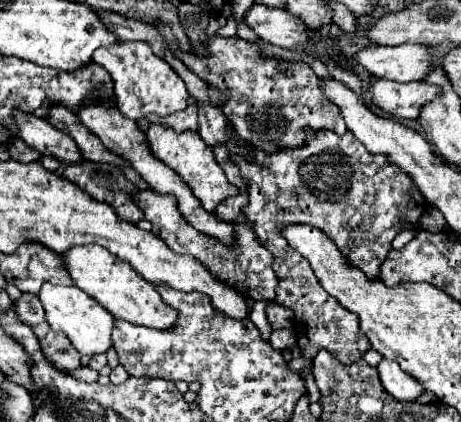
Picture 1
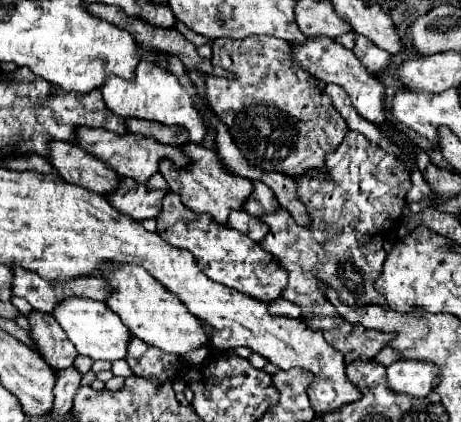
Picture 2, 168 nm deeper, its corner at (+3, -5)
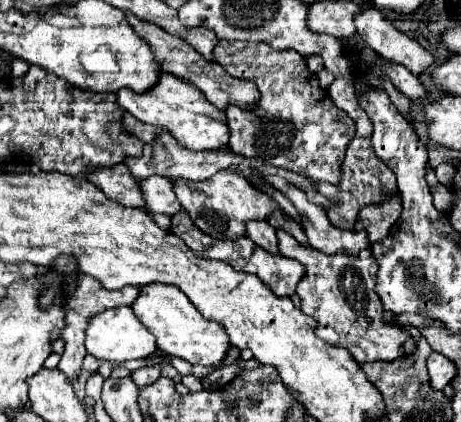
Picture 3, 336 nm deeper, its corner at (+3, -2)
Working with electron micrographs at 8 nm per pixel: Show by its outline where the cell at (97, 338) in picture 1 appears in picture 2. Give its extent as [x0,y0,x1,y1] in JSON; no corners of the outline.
[53,297,133,361]

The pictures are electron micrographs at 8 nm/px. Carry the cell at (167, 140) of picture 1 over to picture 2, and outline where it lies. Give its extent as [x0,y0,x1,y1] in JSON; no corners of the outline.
[159,143,253,225]

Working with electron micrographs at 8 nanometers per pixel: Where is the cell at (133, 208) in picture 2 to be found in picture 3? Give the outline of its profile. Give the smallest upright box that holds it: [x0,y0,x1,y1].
[139,176,181,216]

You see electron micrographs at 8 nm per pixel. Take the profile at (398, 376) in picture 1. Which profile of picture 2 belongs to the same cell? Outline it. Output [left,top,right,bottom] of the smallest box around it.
[387,359,439,397]

